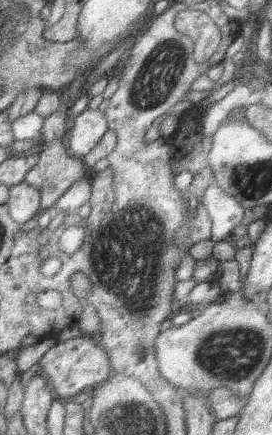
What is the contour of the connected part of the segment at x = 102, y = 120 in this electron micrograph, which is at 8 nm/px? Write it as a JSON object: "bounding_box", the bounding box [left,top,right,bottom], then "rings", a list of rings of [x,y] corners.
{"bounding_box":[67,107,109,159],"rings":[[[85,107],[83,113],[77,117],[69,117],[69,147],[67,151],[71,157],[81,159],[85,157],[97,143],[99,139],[109,131],[109,123],[103,111],[99,109],[89,109]]]}

